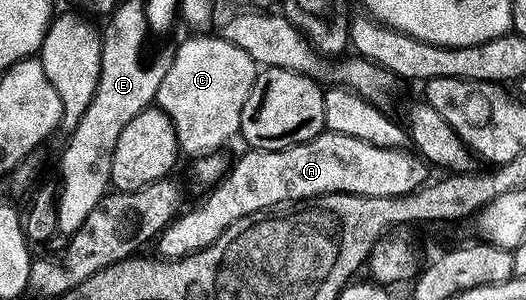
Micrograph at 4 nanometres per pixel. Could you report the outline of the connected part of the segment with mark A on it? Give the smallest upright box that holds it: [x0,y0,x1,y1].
[158,132,429,259]

